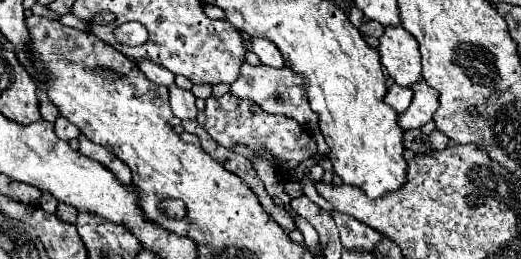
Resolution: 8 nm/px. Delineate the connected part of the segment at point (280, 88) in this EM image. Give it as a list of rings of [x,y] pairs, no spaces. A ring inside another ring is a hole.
[[[249,62],[241,64],[241,74],[239,78],[231,84],[231,94],[237,98],[247,98],[259,104],[265,112],[271,114],[285,114],[289,118],[295,118],[301,126],[311,126],[307,130],[313,130],[317,126],[317,114],[311,112],[305,90],[303,90],[303,80],[295,76],[289,68],[271,68],[271,66],[251,66]]]

